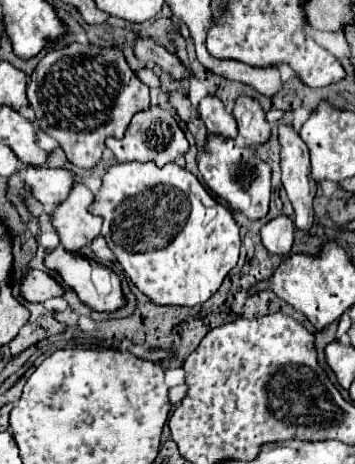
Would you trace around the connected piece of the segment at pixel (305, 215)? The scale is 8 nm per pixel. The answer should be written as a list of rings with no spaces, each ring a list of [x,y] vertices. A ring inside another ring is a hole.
[[[290,124],[278,126],[278,140],[282,146],[282,184],[296,212],[296,228],[306,232],[314,222],[312,200],[318,184],[312,178],[310,156],[298,130]]]

